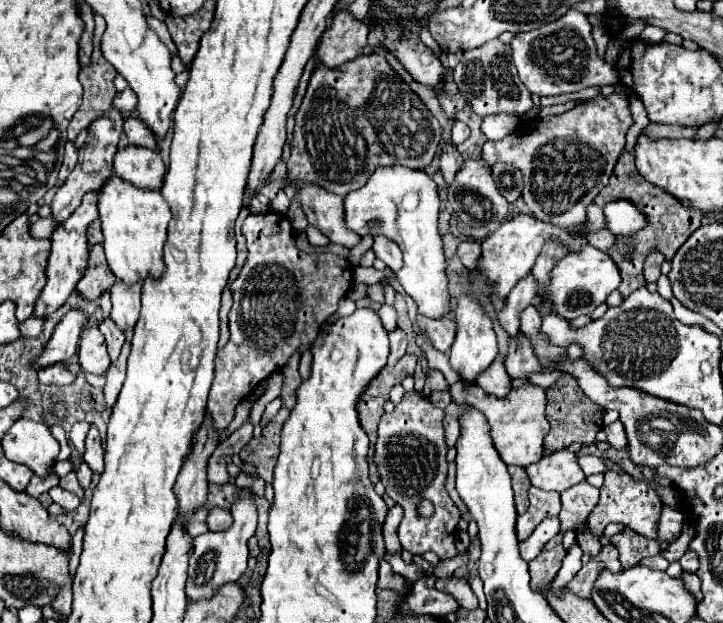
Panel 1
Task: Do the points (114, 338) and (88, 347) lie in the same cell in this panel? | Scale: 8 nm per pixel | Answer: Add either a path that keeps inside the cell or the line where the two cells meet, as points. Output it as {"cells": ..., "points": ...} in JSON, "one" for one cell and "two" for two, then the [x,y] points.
{"cells":"two","points":[[98,328],[101,331],[101,334],[103,334],[104,336],[105,344],[110,359],[112,361]]}

